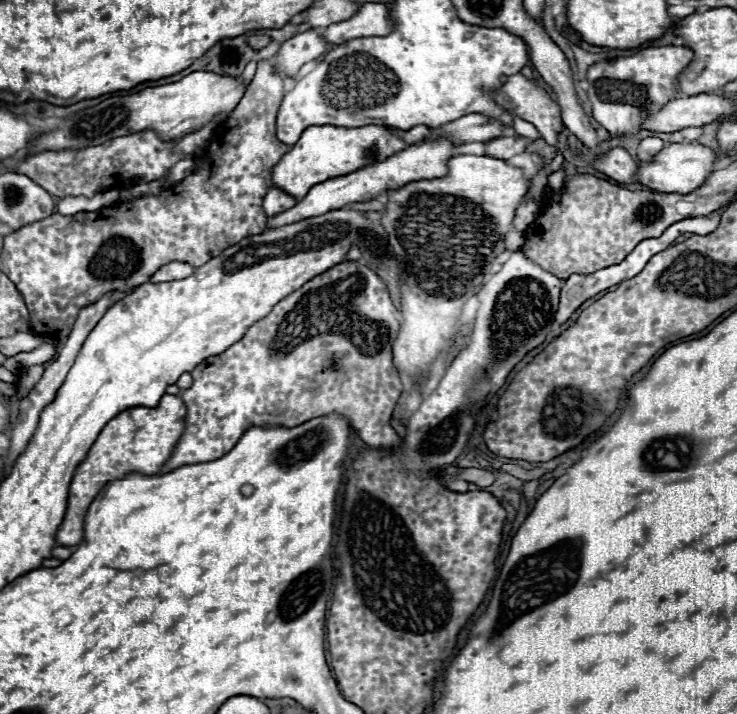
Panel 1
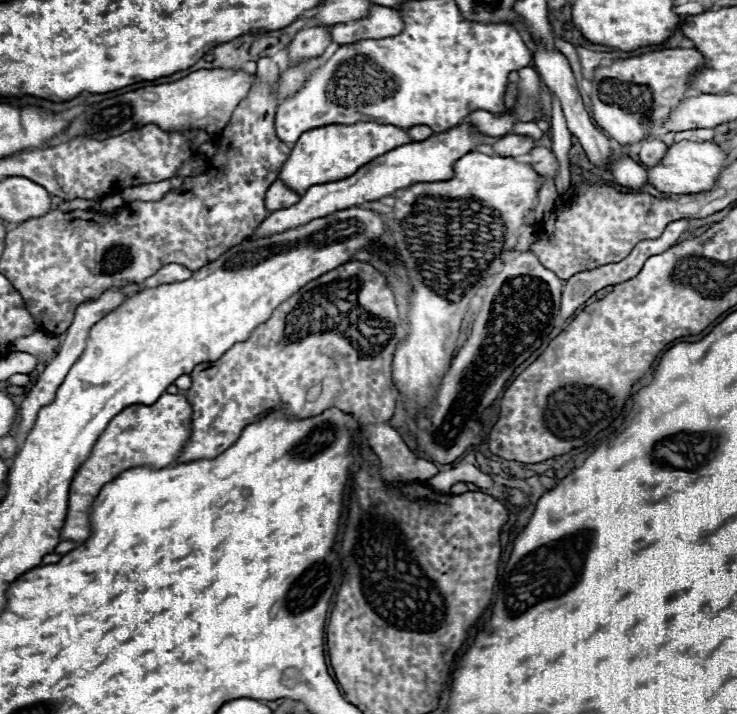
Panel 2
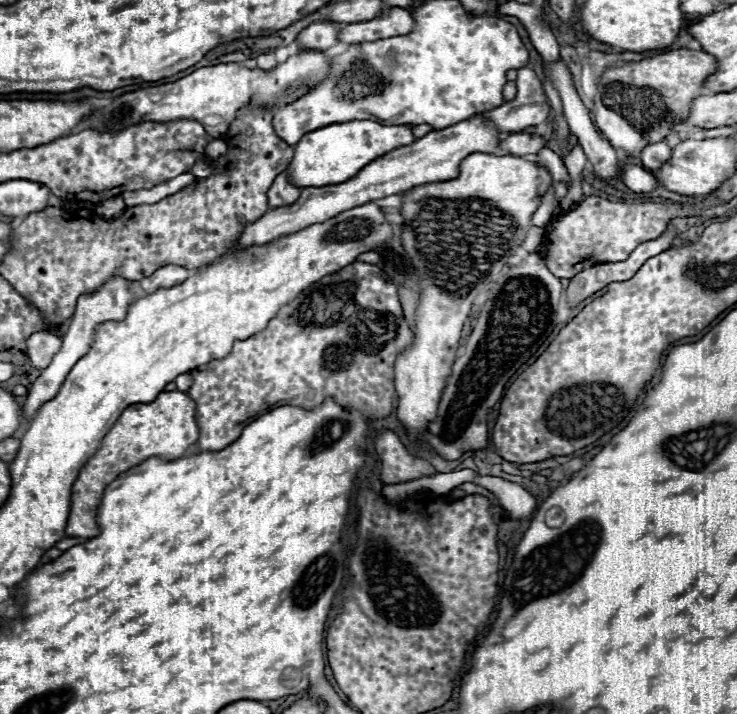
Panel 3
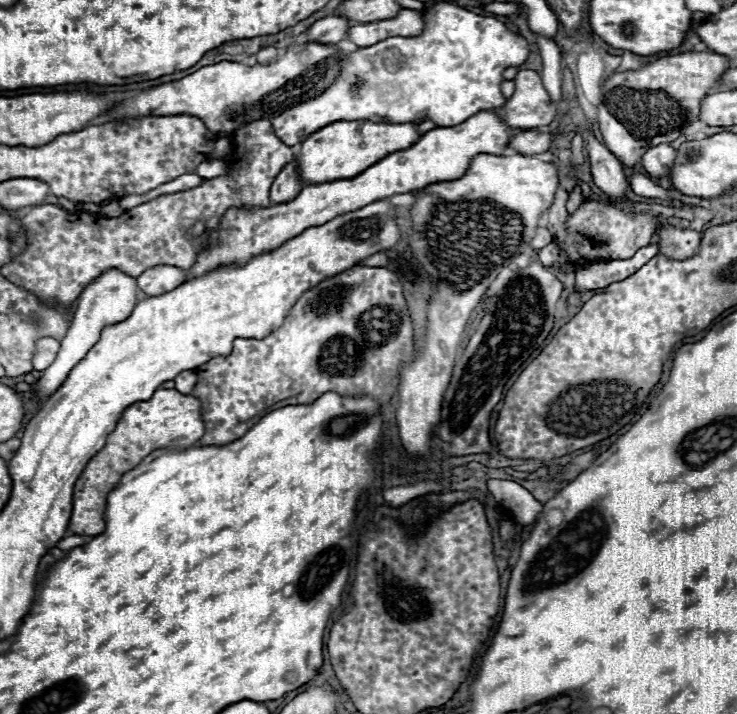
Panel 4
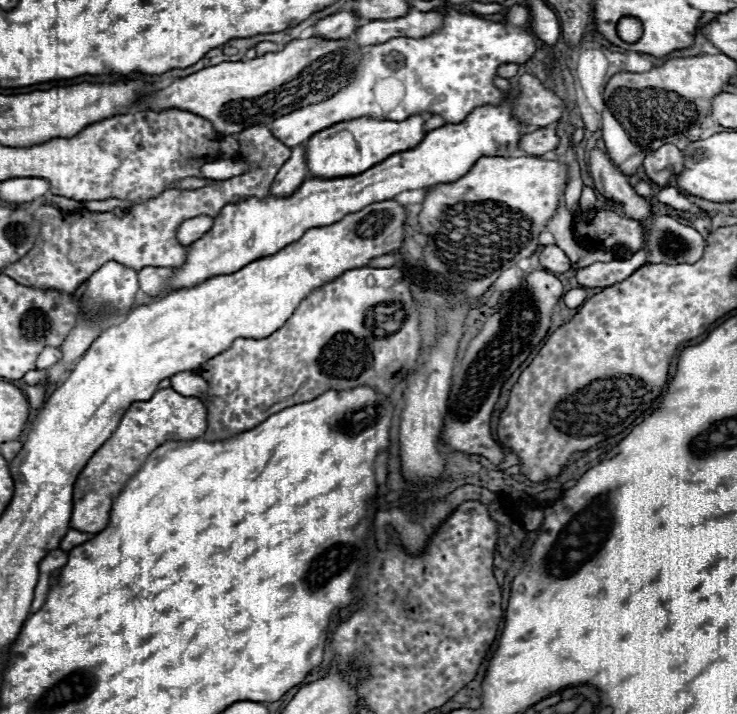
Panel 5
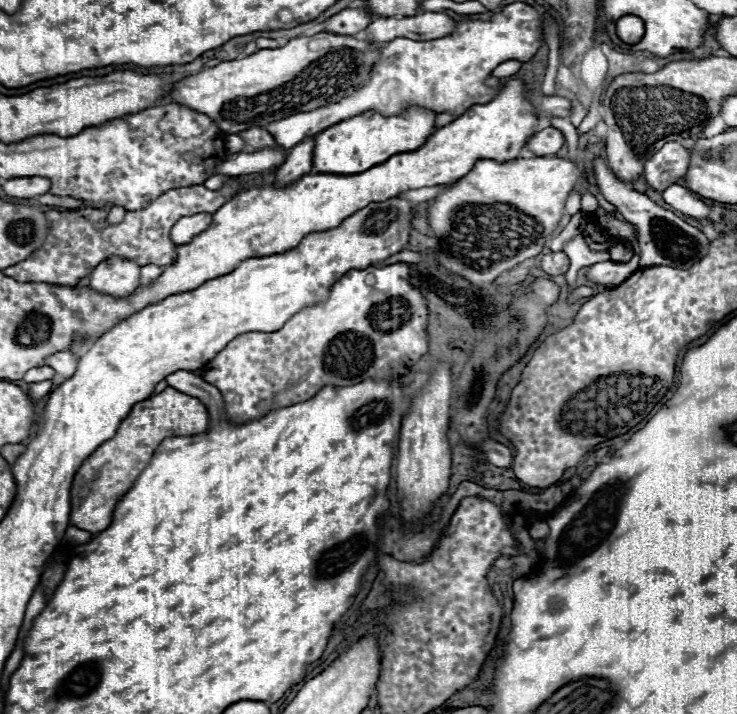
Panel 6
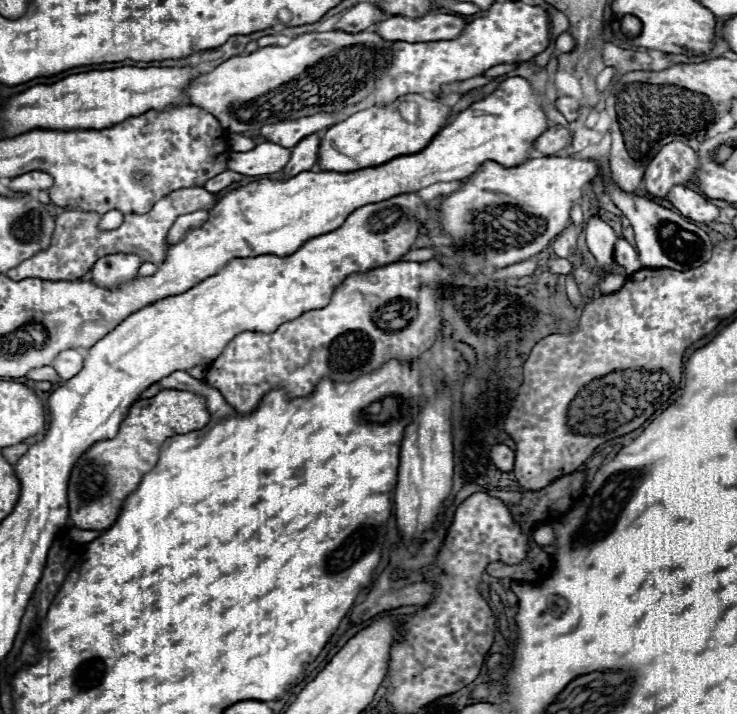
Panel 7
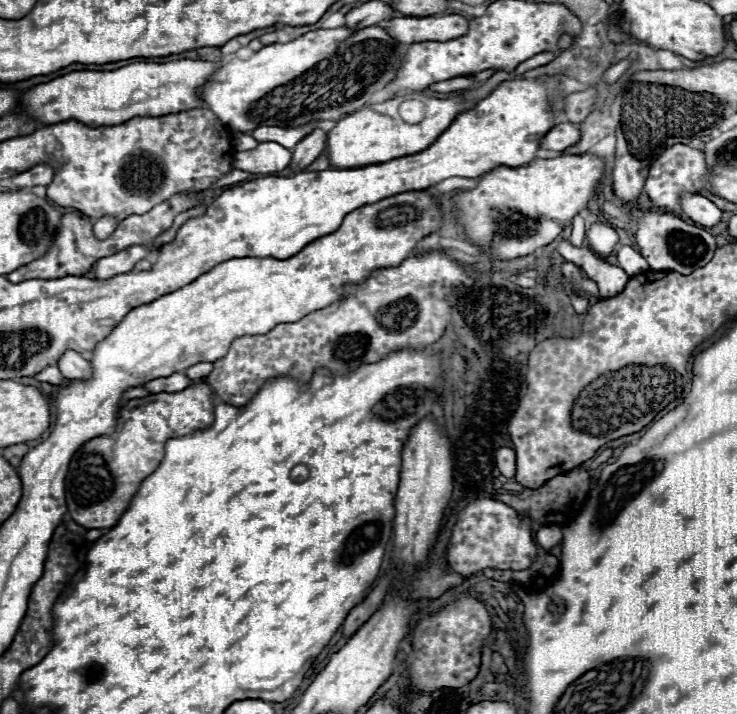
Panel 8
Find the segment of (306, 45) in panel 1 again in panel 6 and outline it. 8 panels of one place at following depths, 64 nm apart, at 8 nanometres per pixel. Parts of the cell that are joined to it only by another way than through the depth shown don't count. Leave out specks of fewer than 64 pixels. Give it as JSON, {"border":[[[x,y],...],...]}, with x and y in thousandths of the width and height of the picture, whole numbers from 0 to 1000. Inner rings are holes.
{"border":[[[469,11],[442,28],[440,45],[478,50],[478,48],[491,45],[505,28],[507,28],[507,22],[502,22],[494,11]]]}

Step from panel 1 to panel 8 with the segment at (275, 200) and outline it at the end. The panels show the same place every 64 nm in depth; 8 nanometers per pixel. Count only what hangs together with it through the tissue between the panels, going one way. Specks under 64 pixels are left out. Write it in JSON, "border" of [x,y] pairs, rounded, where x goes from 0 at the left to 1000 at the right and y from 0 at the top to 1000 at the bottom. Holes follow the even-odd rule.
{"border":[[[429,179],[426,185],[421,185],[418,190],[412,190],[402,207],[396,210],[396,227],[393,227],[393,241],[407,241],[415,238],[440,210],[440,190],[442,185],[437,185],[434,179]]]}

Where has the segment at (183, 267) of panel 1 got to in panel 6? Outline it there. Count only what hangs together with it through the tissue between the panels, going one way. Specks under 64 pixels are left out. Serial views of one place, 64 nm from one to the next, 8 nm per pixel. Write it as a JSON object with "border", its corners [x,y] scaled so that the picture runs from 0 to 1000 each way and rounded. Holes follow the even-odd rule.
{"border":[[[209,370],[195,373],[195,375],[190,378],[190,398],[193,398],[193,401],[206,398],[217,384],[220,384],[220,375],[217,375],[217,373],[209,373]]]}

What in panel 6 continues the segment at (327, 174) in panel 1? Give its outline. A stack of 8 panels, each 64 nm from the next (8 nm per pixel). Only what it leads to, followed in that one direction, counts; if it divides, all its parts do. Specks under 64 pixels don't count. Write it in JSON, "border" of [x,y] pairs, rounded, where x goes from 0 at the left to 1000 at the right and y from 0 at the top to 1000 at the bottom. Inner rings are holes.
{"border":[[[559,151],[543,162],[521,165],[513,157],[494,157],[488,162],[464,168],[431,190],[426,190],[426,216],[423,216],[423,238],[426,241],[494,241],[505,235],[505,230],[516,230],[516,224],[526,224],[537,213],[554,213],[554,207],[570,207],[575,196],[581,196],[581,185],[589,185],[592,157],[578,151]]]}

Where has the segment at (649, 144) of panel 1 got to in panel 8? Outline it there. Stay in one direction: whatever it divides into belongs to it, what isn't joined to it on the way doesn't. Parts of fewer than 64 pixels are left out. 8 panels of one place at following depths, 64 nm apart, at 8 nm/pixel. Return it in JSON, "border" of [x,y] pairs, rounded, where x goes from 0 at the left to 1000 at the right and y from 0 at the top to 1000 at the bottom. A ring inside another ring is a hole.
{"border":[[[915,202],[906,204],[882,232],[879,249],[877,249],[877,272],[885,280],[887,291],[904,294],[909,300],[923,303],[925,308],[936,308],[931,300],[925,300],[923,294],[923,272],[925,269],[942,269],[942,272],[953,272],[961,269],[961,241],[958,241],[958,227],[955,227],[955,216],[944,207],[936,207],[931,202]]]}

